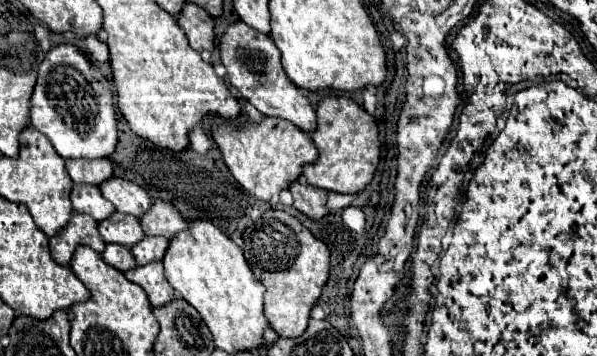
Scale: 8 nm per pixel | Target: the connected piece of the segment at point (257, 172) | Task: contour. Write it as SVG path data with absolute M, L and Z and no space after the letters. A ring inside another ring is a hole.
M262 117L260 123L246 123L242 127L220 123L212 125L212 139L216 141L224 163L228 165L234 179L250 191L256 199L270 201L282 189L296 181L302 173L302 165L318 159L318 151L302 129L280 117Z

